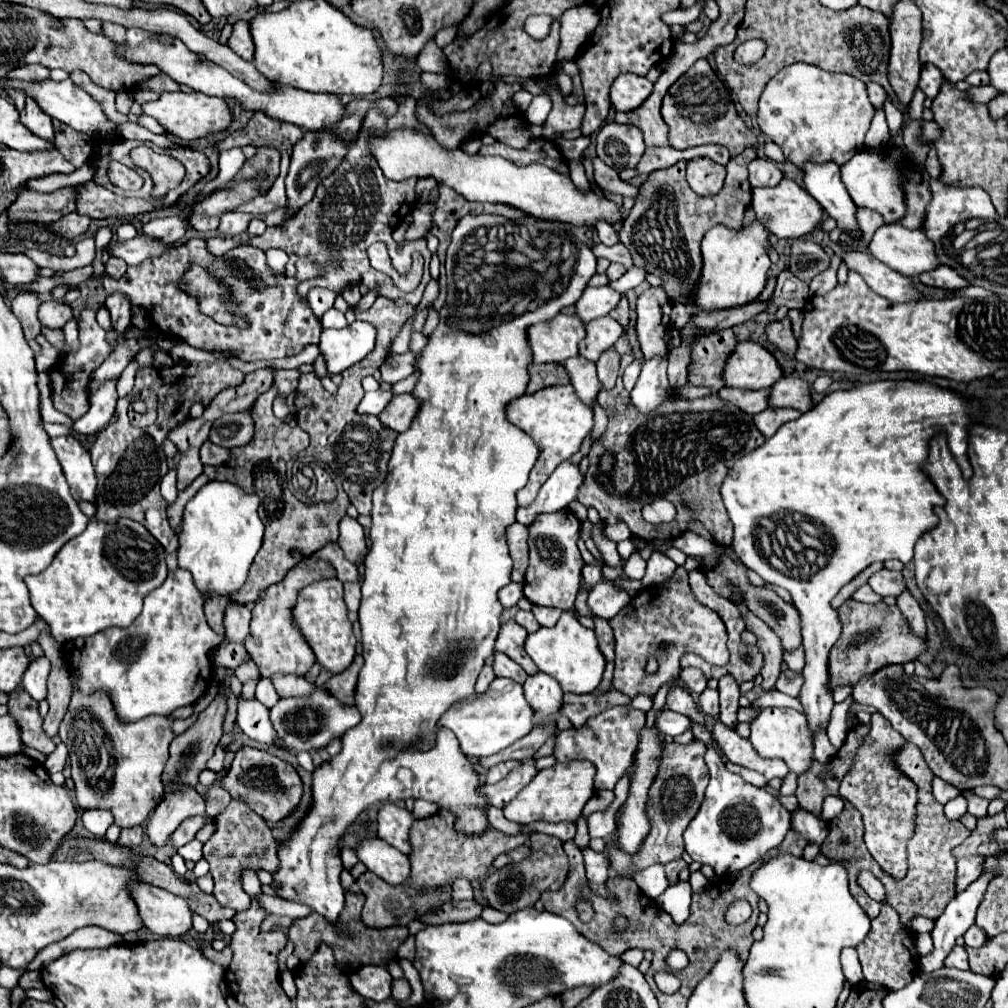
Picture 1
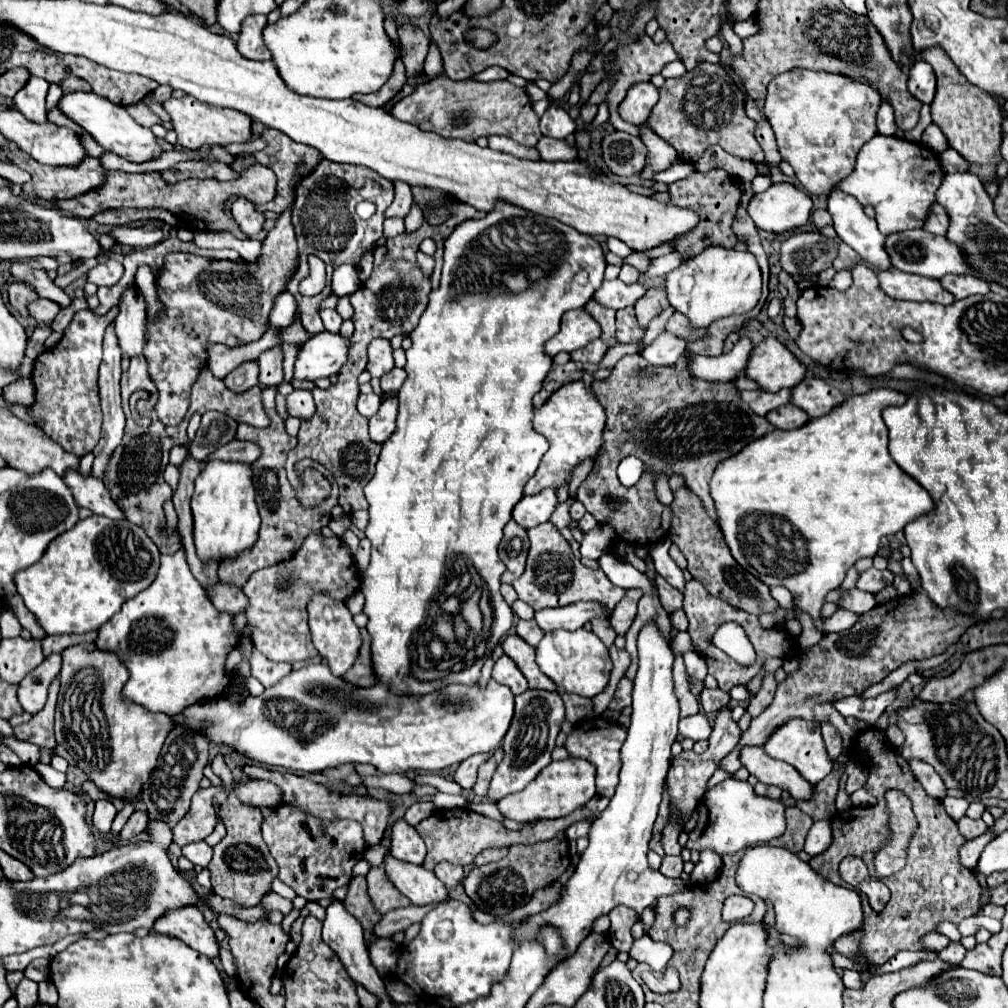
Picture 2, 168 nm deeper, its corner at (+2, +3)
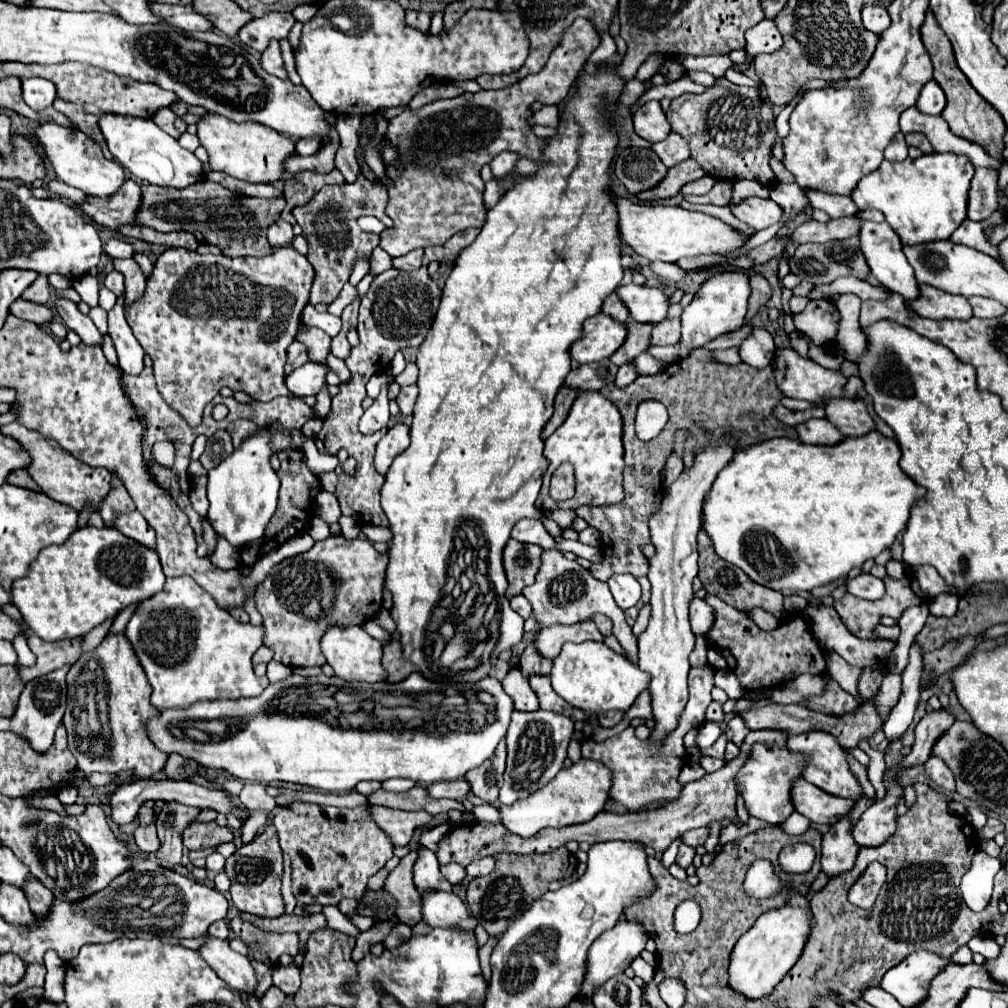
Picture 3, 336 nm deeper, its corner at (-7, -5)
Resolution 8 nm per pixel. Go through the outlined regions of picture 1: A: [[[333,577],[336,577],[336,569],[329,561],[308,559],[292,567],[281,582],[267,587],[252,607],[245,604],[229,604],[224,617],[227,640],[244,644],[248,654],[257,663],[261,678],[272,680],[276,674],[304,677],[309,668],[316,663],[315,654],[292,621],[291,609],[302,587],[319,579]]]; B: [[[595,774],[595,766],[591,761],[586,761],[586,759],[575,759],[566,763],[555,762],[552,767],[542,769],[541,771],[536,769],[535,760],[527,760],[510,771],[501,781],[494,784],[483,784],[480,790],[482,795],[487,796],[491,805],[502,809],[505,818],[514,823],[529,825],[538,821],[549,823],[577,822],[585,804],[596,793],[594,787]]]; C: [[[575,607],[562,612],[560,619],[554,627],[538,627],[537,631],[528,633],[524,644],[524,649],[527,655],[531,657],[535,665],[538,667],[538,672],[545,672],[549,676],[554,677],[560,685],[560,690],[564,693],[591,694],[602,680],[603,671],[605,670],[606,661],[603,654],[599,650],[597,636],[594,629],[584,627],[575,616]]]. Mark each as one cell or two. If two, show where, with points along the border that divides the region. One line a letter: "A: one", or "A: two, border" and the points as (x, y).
A: two, border (251, 607), (249, 632), (244, 639), (244, 643)
B: two, border (538, 771), (519, 793), (501, 808)
C: one

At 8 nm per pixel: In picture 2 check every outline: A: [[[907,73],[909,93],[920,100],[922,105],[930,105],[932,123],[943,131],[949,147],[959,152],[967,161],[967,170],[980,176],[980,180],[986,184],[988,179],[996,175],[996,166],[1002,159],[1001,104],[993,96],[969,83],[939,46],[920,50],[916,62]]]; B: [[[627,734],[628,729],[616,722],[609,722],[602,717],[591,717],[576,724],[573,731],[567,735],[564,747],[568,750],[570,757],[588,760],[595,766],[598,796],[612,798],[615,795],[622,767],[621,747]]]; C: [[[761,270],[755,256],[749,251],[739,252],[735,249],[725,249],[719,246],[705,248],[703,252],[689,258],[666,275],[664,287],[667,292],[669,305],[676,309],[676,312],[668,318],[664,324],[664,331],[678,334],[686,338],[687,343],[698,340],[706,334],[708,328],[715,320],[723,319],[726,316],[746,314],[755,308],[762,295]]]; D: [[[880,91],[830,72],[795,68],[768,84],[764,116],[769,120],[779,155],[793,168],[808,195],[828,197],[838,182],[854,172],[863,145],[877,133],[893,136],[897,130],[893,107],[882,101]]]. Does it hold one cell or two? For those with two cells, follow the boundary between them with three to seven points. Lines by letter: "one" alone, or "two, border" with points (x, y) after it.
A: two, border (916, 58), (923, 59), (932, 68), (935, 76), (935, 93), (930, 104)
B: one
C: two, border (676, 311), (680, 311), (693, 328), (703, 327), (705, 329)
D: two, border (882, 101), (875, 116), (878, 132)

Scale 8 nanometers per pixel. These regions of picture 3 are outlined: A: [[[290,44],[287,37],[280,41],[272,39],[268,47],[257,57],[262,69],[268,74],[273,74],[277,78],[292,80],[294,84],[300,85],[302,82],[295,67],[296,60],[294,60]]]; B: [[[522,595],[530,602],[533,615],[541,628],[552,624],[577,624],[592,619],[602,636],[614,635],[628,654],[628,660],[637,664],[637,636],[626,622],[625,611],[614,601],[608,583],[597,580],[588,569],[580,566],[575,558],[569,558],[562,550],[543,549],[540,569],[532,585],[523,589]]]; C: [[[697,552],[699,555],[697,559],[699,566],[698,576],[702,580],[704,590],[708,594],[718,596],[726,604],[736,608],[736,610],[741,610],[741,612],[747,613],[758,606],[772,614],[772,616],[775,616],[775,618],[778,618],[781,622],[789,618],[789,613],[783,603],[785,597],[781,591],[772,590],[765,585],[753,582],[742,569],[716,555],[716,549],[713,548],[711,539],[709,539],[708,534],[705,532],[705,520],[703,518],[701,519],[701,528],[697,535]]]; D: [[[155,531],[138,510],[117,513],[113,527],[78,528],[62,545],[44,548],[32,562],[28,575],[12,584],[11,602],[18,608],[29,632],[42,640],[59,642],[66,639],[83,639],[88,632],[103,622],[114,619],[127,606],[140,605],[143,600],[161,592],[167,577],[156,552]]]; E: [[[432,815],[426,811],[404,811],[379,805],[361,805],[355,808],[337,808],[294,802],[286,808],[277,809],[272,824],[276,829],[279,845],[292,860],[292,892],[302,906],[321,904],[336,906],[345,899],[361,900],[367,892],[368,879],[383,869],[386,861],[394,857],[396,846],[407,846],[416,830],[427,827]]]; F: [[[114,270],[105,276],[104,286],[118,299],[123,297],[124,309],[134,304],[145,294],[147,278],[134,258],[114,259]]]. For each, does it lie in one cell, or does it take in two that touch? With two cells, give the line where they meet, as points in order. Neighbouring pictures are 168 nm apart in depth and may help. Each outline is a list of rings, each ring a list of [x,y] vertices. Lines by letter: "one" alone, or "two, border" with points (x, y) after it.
A: two, border (278, 40), (283, 68), (288, 78)
B: two, border (591, 618), (596, 613), (605, 615), (612, 623), (612, 634)
C: one
D: two, border (113, 527), (122, 531), (129, 538), (147, 547), (154, 548)
E: two, border (368, 805), (367, 812), (370, 818), (394, 846)
F: two, border (114, 269), (123, 276), (123, 296)

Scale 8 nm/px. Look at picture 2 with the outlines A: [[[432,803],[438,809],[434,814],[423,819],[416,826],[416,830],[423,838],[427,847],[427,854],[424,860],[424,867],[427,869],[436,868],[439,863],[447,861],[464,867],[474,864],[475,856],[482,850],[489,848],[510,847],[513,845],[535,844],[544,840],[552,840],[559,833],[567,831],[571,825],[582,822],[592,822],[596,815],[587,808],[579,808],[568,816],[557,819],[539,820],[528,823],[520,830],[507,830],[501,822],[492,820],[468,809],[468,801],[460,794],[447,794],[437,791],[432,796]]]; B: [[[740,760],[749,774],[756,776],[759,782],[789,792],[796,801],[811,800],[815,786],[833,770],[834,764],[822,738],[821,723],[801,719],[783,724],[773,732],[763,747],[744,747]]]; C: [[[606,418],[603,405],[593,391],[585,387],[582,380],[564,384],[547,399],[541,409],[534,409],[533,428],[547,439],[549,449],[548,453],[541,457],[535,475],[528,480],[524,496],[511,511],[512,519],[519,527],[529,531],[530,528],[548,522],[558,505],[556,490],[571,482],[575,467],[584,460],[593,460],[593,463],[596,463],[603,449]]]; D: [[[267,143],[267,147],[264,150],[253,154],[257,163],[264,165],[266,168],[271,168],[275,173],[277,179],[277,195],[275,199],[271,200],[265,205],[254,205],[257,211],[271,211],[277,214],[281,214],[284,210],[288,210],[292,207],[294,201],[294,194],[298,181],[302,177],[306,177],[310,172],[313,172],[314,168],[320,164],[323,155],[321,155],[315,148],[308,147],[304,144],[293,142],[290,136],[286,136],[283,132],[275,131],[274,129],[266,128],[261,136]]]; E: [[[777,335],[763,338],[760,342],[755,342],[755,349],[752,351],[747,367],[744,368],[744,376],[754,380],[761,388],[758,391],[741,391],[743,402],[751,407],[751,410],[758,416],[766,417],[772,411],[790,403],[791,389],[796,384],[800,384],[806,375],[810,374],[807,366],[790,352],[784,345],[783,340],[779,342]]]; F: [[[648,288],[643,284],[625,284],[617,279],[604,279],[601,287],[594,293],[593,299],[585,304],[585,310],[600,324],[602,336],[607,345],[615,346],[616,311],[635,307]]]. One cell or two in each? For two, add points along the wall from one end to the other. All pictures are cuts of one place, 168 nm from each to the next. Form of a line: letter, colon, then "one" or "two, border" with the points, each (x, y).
A: two, border (438, 809), (453, 808), (467, 809)
B: two, border (763, 747), (762, 749), (772, 757), (792, 765), (814, 786)
C: two, border (555, 491), (552, 488), (544, 488), (536, 493), (524, 495)
D: one
E: two, border (790, 389), (782, 388), (775, 392), (761, 390)
F: two, border (593, 299), (605, 305), (616, 310)

